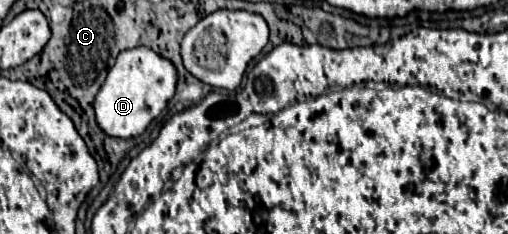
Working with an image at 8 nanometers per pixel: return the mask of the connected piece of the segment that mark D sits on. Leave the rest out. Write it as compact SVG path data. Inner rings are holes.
M137 47L121 51L113 69L95 97L97 125L109 135L119 139L131 139L149 127L149 123L167 107L175 93L177 69L171 61L153 53L149 47Z

